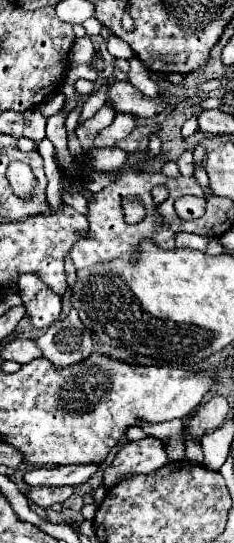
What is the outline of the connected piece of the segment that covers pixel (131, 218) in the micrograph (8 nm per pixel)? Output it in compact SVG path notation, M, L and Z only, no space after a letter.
M124 199L124 217L128 223L138 223L144 215L144 207L138 199Z

